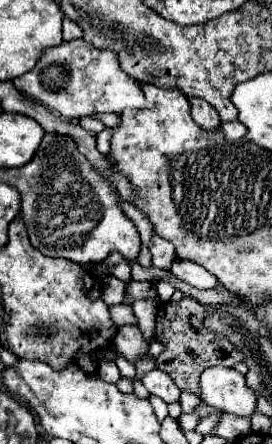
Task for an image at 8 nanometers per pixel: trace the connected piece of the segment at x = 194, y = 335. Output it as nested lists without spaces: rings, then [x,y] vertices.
[[[182,299],[178,303],[162,303],[156,315],[156,339],[166,345],[164,353],[156,357],[156,367],[166,371],[180,391],[192,391],[200,395],[200,371],[222,365],[234,367],[236,363],[244,361],[244,355],[228,341],[226,335],[210,331],[204,321],[208,315],[216,313],[216,305],[202,305],[194,299]]]

